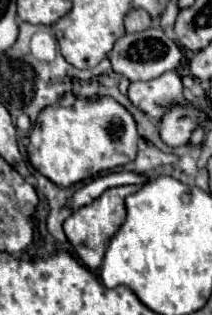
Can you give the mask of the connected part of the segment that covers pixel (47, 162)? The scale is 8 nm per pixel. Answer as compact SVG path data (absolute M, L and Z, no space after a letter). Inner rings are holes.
M97 97L97 99L77 99L73 107L45 107L41 115L37 117L35 127L29 133L29 145L27 155L29 163L45 175L49 181L53 181L57 187L71 187L75 183L83 183L91 177L97 177L101 171L109 171L113 167L121 167L135 159L137 155L137 125L133 115L119 105L111 97Z

